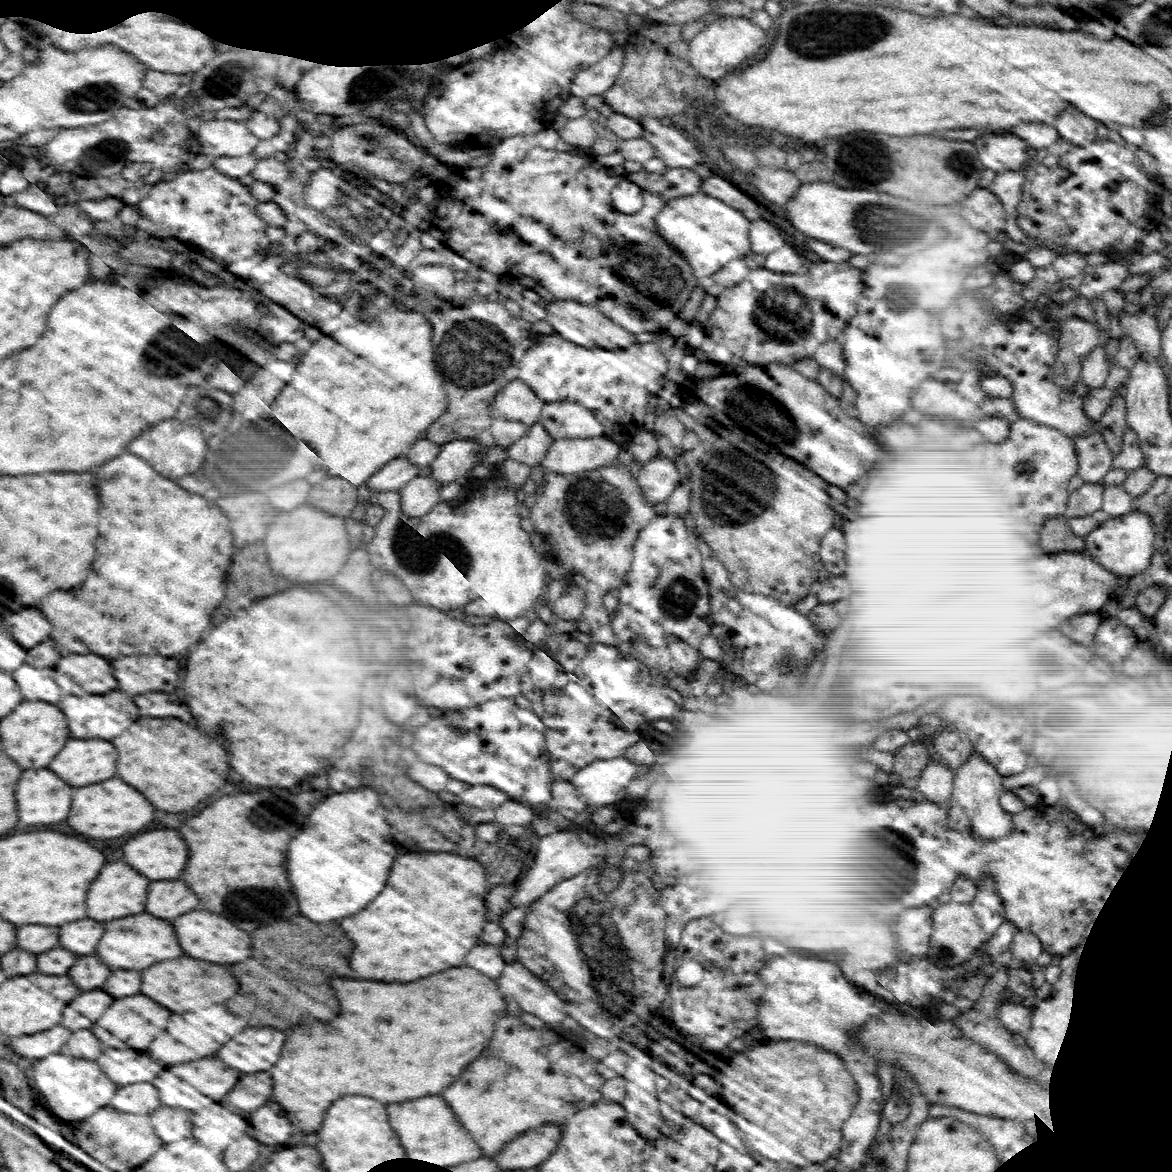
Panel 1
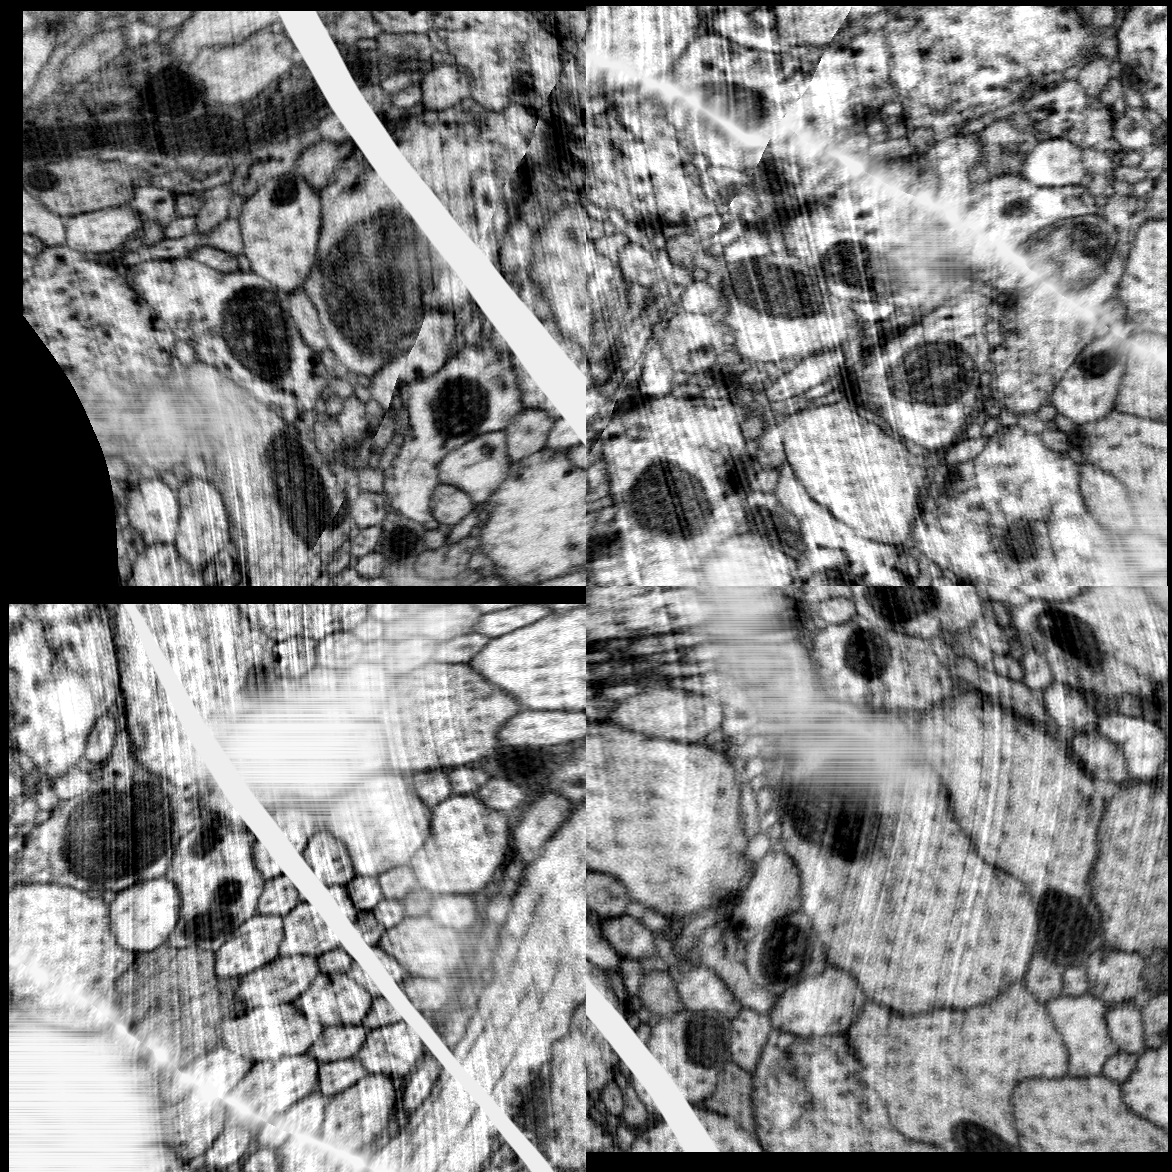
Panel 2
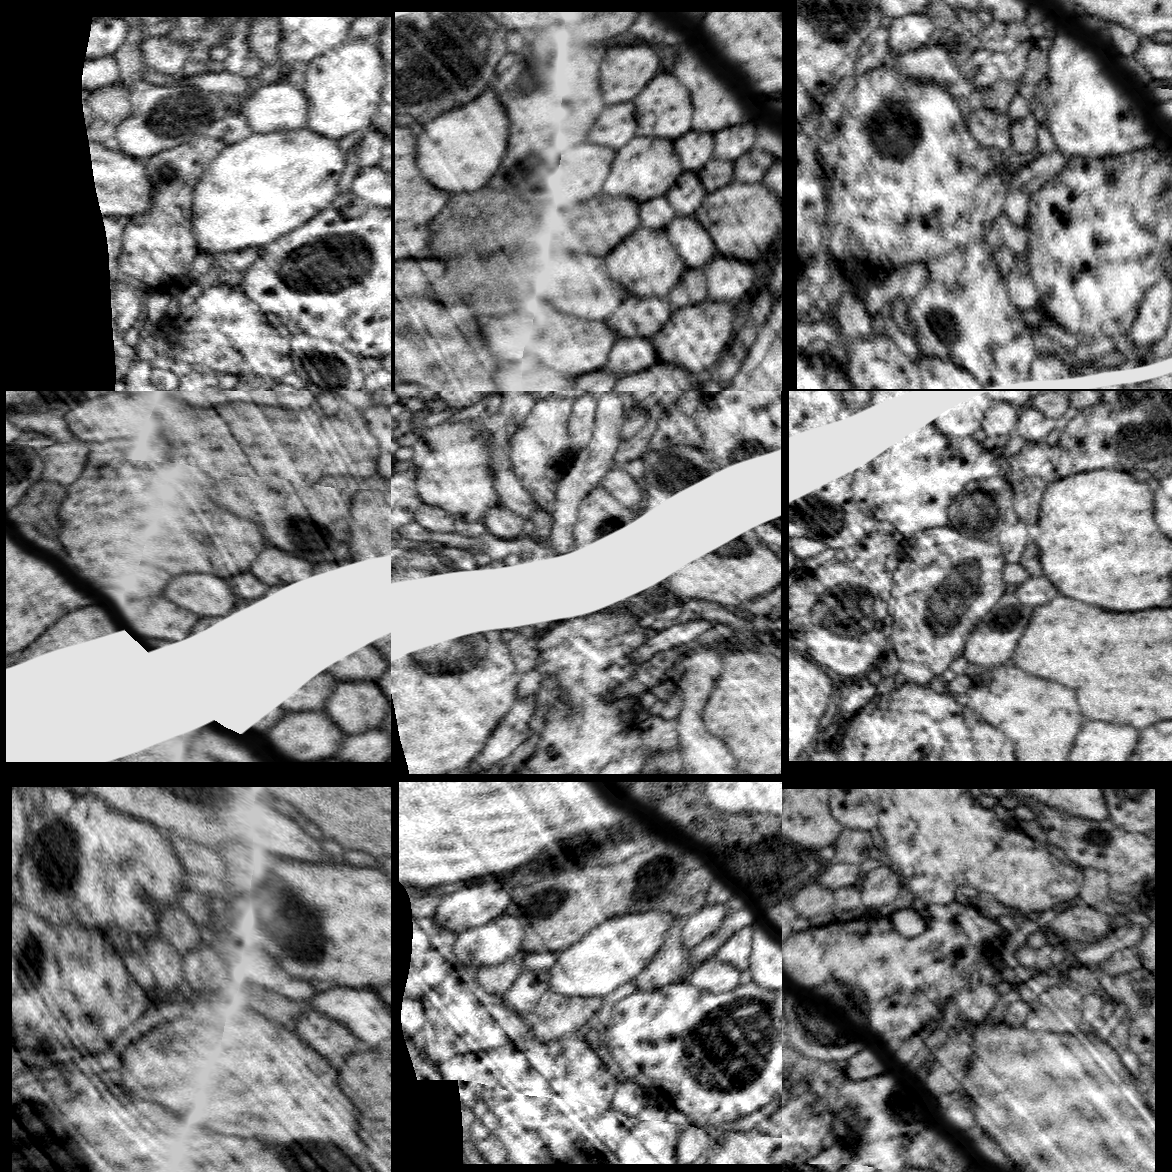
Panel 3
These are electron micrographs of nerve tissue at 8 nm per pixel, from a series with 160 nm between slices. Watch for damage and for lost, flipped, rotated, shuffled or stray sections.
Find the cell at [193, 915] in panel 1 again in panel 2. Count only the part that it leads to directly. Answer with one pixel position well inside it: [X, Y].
[256, 942]

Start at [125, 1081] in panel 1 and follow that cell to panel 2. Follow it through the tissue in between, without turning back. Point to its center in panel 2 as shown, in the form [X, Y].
[335, 1044]

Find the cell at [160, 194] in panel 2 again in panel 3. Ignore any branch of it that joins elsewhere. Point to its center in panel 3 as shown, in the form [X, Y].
[664, 968]

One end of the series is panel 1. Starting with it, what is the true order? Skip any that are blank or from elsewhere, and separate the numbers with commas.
1, 3, 2

